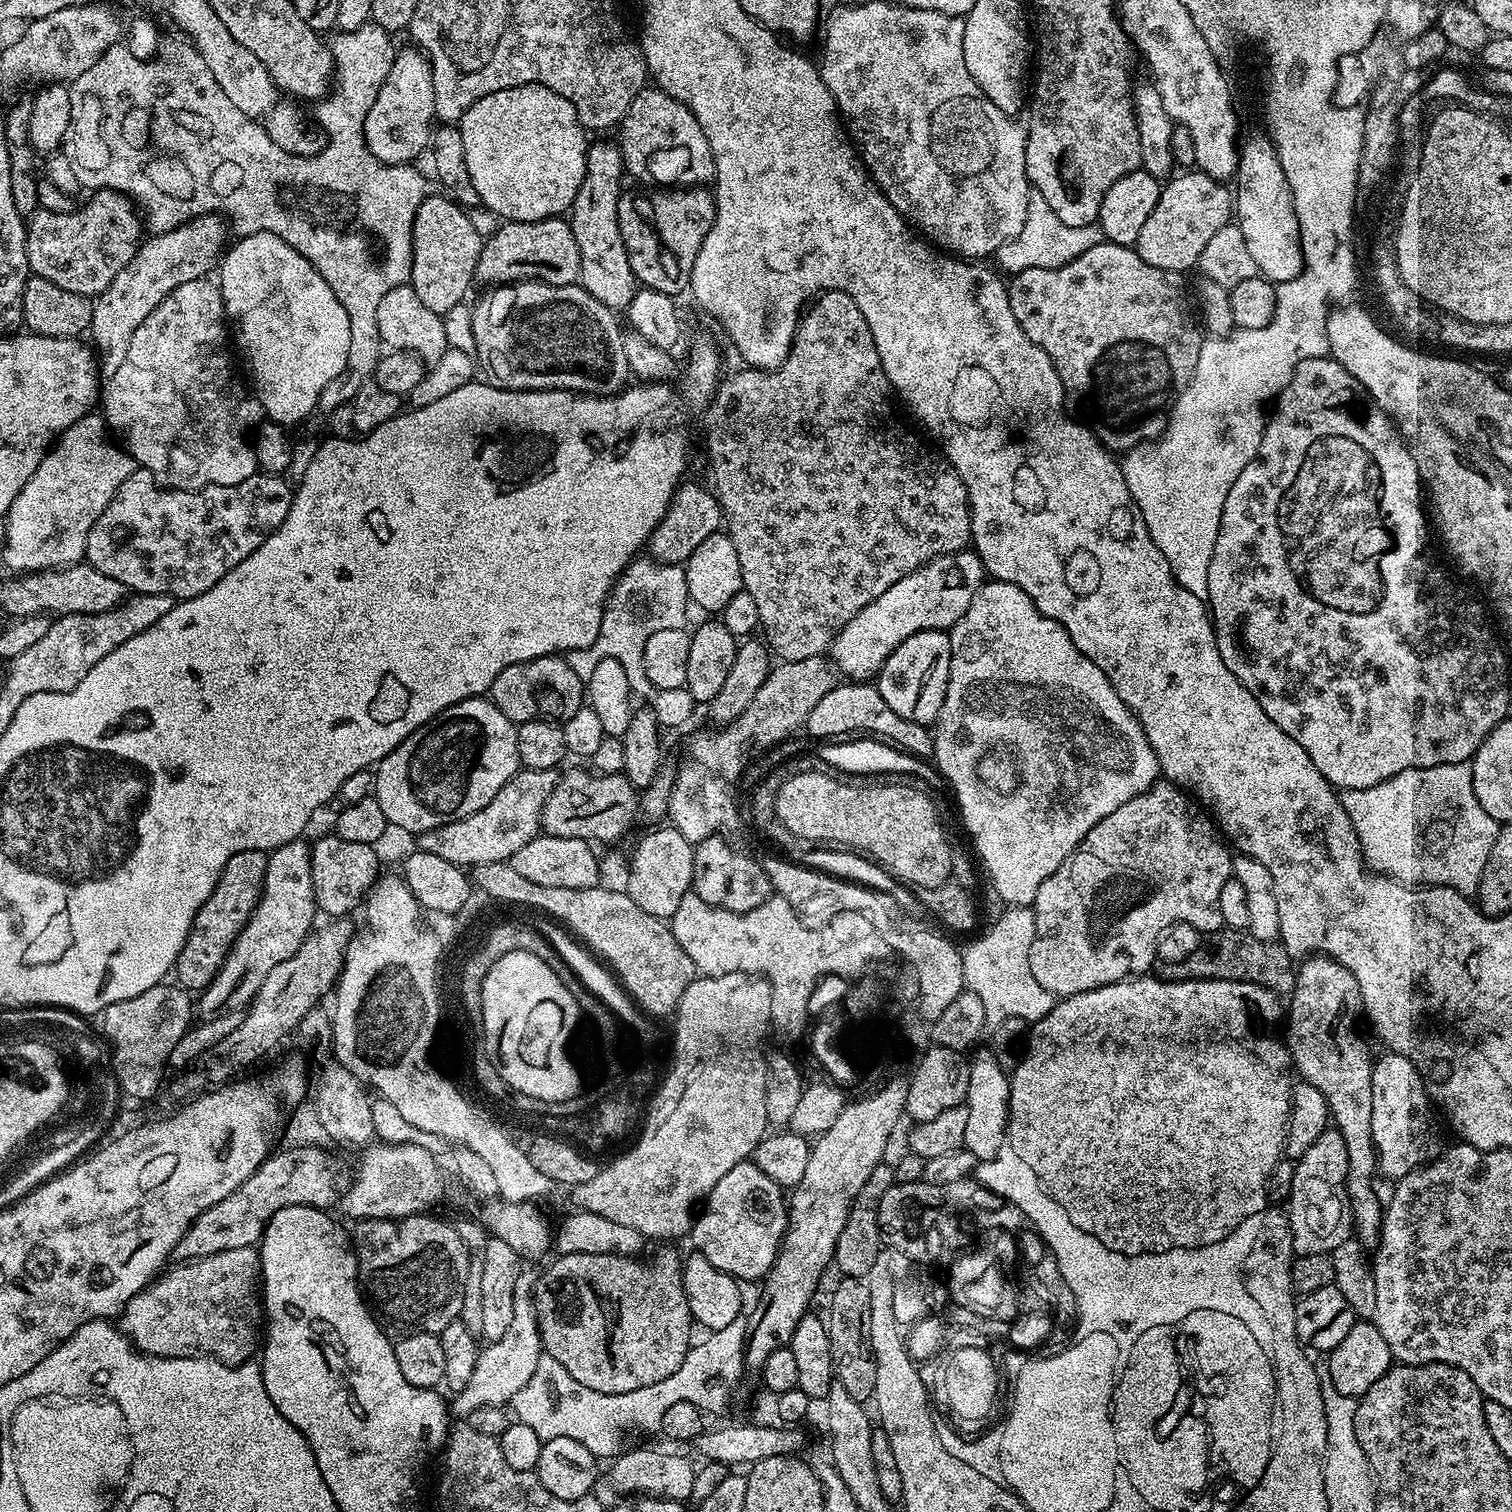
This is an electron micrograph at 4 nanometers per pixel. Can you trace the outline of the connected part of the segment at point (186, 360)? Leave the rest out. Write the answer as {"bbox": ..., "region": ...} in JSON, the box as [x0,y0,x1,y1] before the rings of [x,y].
{"bbox":[102,278,258,492],"region":[[[205,278],[186,282],[186,286],[178,286],[178,290],[170,293],[153,310],[150,318],[134,330],[130,350],[126,350],[122,366],[118,366],[118,374],[107,377],[102,388],[102,415],[107,427],[124,439],[127,455],[139,467],[153,472],[157,478],[163,477],[171,487],[187,492],[196,492],[211,484],[234,486],[255,476],[258,471],[256,449],[249,437],[248,440],[244,437],[257,423],[258,404],[250,398],[246,384],[244,389],[243,382],[232,369],[233,349],[230,347],[224,299],[220,296],[219,287],[210,281]]]}

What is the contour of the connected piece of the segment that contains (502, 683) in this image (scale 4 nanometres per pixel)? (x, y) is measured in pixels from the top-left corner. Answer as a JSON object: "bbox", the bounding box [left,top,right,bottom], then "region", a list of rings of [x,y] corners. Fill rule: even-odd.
{"bbox":[490,654,586,726],"region":[[[560,654],[539,656],[514,666],[506,666],[498,678],[494,678],[490,689],[492,703],[519,726],[528,720],[568,720],[586,700],[586,684],[574,672],[567,658]]]}

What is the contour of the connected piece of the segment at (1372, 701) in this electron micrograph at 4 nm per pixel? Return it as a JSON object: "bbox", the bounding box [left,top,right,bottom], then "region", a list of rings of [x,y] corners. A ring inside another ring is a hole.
{"bbox":[1206,355,1509,790],"region":[[[1331,355],[1306,358],[1302,362],[1298,362],[1290,382],[1276,397],[1274,407],[1276,409],[1273,412],[1271,409],[1270,415],[1265,419],[1264,433],[1260,439],[1256,456],[1244,467],[1242,474],[1238,474],[1238,478],[1234,478],[1234,486],[1230,486],[1230,494],[1226,494],[1226,502],[1222,506],[1222,518],[1218,526],[1218,538],[1214,542],[1214,554],[1210,554],[1210,570],[1206,574],[1206,586],[1208,587],[1206,604],[1210,609],[1210,619],[1216,629],[1216,645],[1218,646],[1218,654],[1222,654],[1222,662],[1226,662],[1230,674],[1234,674],[1234,678],[1238,678],[1238,682],[1242,682],[1242,686],[1246,686],[1246,690],[1250,690],[1250,694],[1254,694],[1258,706],[1262,706],[1262,710],[1266,710],[1268,717],[1279,728],[1286,730],[1286,734],[1290,734],[1290,738],[1294,738],[1294,742],[1298,742],[1298,746],[1302,746],[1302,750],[1306,750],[1306,754],[1310,754],[1310,762],[1314,762],[1314,766],[1318,766],[1318,770],[1328,779],[1328,783],[1337,790],[1369,788],[1378,782],[1388,780],[1402,770],[1410,770],[1411,768],[1429,768],[1430,766],[1462,764],[1471,761],[1476,751],[1482,746],[1484,739],[1490,734],[1490,730],[1494,730],[1494,726],[1498,726],[1500,721],[1509,715],[1508,660],[1504,657],[1504,652],[1500,649],[1495,634],[1492,633],[1492,624],[1488,621],[1489,613],[1486,611],[1485,605],[1483,603],[1480,605],[1476,600],[1467,600],[1456,589],[1455,582],[1436,565],[1435,558],[1428,553],[1428,524],[1424,521],[1423,510],[1420,509],[1420,496],[1422,500],[1420,475],[1408,445],[1404,443],[1404,437],[1401,436],[1390,417],[1379,406],[1372,403],[1361,384],[1337,360],[1332,359]]]}

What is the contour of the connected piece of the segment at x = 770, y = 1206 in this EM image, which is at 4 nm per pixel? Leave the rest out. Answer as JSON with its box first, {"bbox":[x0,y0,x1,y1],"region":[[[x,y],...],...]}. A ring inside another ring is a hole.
{"bbox":[690,1162,788,1282],"region":[[[745,1162],[722,1174],[718,1186],[714,1186],[708,1199],[703,1201],[702,1211],[695,1217],[690,1240],[696,1243],[695,1251],[714,1262],[718,1270],[741,1282],[760,1282],[772,1269],[787,1226],[788,1209],[782,1188],[756,1164]]]}

